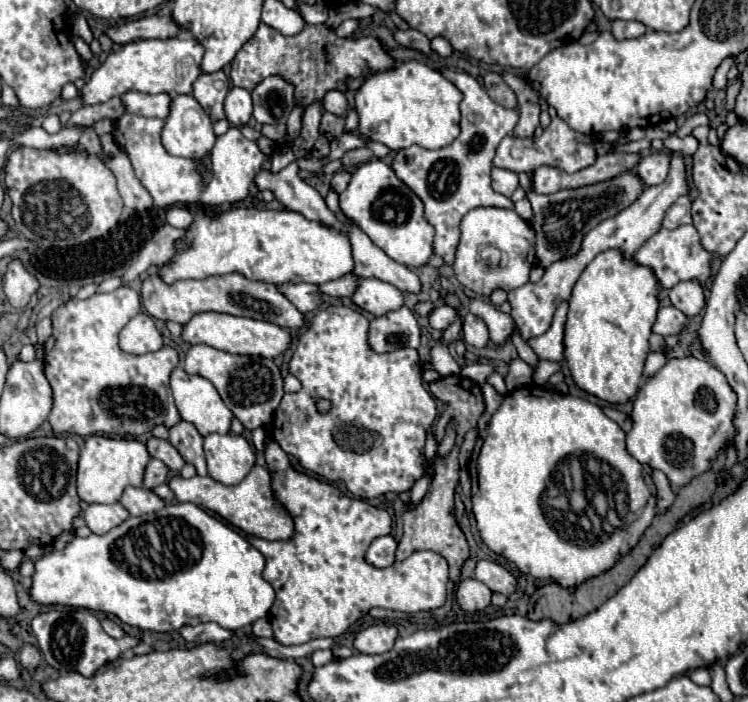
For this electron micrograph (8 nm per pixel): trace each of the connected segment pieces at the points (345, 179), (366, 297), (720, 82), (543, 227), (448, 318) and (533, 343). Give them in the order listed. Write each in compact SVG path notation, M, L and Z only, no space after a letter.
M339 170L339 172L333 176L333 180L331 180L331 188L335 188L335 192L343 192L343 190L347 188L349 180L351 180L351 172Z
M359 278L357 292L351 300L373 316L383 316L387 312L399 310L405 304L403 292L397 286L375 278Z
M725 60L725 62L717 68L717 72L715 72L715 76L713 76L713 88L715 88L715 90L721 90L721 88L727 86L727 72L729 72L729 68L731 68L731 60Z
M625 170L615 178L573 188L573 190L559 190L555 194L543 196L529 190L529 176L519 174L519 186L527 192L527 200L533 208L533 230L537 234L537 262L539 266L547 268L561 258L571 258L581 250L583 238L603 220L617 216L621 210L629 208L645 190L643 180L637 176L635 170Z
M439 306L439 308L435 308L431 314L429 314L429 324L433 326L433 328L437 328L437 330L445 330L445 328L449 328L449 324L455 320L455 312L453 312L453 308L449 308L449 306Z
M565 300L565 302L559 304L559 308L555 312L555 318L553 318L553 324L551 324L549 332L545 332L543 336L527 340L527 344L535 350L535 354L541 360L551 360L551 362L563 362L565 360L563 338L565 338L567 312L569 312L569 302Z

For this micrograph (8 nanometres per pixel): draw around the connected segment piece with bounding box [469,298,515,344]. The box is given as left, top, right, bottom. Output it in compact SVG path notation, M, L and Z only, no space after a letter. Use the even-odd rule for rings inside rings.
M473 298L471 304L469 304L469 312L477 314L479 318L485 320L485 324L489 328L489 336L497 344L504 343L505 339L508 336L513 336L513 332L515 332L513 318L509 314L503 314L497 306L493 306L493 304L485 302L485 300Z

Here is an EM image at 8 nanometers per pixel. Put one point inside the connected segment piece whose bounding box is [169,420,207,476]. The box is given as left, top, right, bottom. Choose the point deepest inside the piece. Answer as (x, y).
(189, 443)

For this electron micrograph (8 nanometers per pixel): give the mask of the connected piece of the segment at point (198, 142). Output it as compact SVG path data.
M175 96L161 140L169 154L201 160L211 152L215 132L209 116L193 96Z

